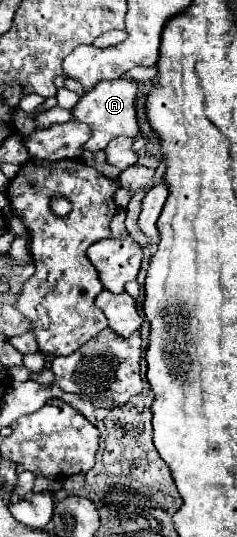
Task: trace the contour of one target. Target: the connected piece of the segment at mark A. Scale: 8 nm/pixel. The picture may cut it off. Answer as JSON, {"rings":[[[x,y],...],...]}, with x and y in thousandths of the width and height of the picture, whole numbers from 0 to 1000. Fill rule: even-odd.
{"rings":[[[494,145],[494,149],[418,153],[418,160],[401,160],[376,175],[342,179],[325,197],[308,201],[308,220],[325,227],[359,227],[392,242],[392,253],[367,261],[359,279],[384,283],[443,279],[443,272],[494,253],[586,253],[595,242],[586,242],[578,205],[570,205],[578,171],[586,171],[586,156],[570,149]]]}

